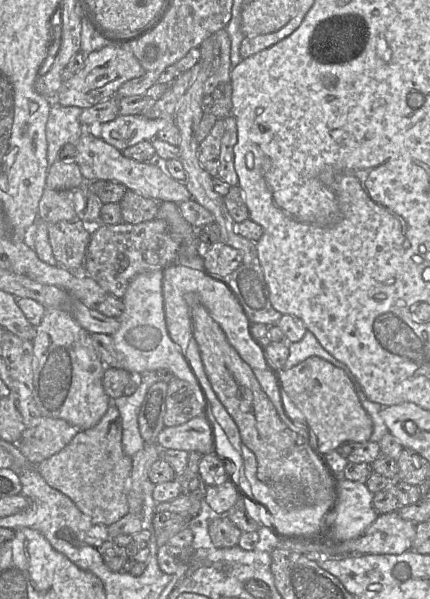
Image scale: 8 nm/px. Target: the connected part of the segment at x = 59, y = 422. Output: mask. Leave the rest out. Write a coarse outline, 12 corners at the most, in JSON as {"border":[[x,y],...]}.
{"border":[[41,417],[16,445],[37,466],[80,431],[62,419]]}

